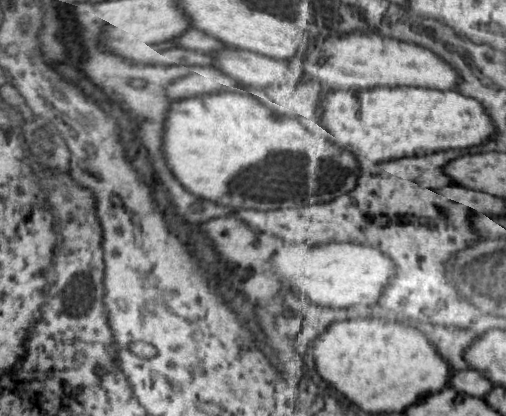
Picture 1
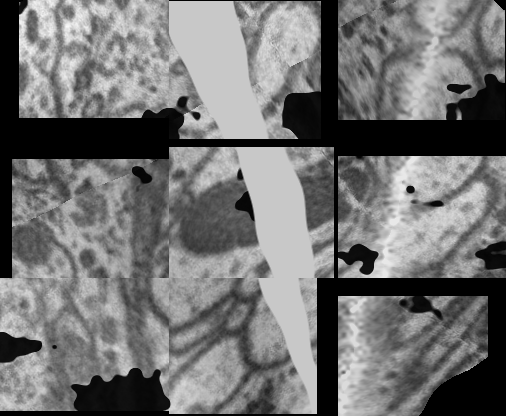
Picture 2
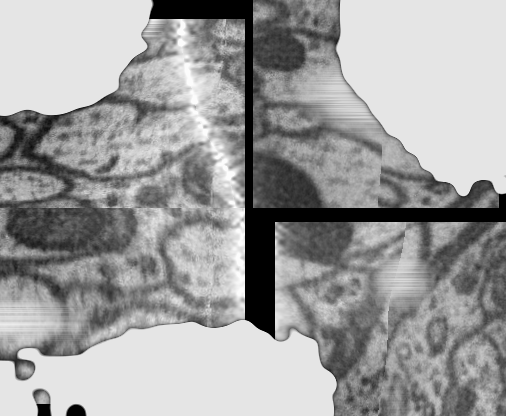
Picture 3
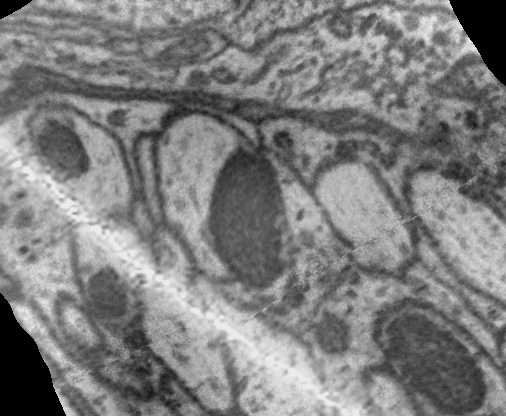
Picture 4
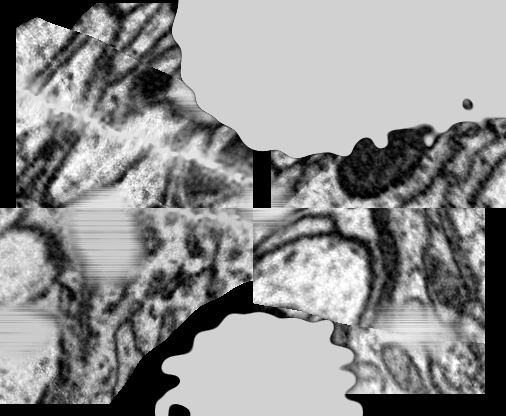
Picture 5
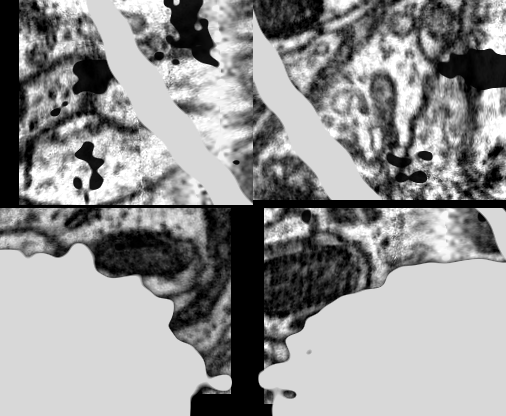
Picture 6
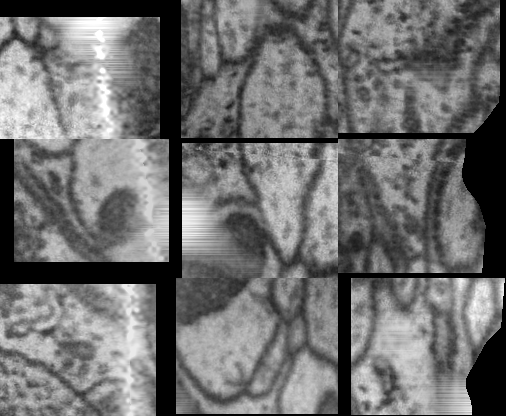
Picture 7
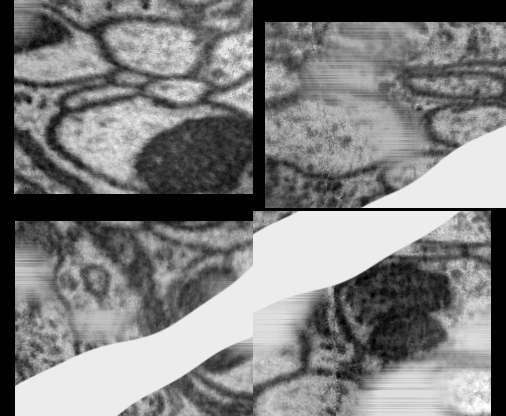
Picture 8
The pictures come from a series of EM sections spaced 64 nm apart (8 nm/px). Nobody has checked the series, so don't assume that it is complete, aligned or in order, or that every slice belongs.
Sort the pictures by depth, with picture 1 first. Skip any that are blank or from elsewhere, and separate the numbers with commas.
1, 2, 3, 4, 5, 6, 7, 8

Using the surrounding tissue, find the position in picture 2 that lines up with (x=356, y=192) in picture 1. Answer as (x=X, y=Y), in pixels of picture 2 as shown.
(x=352, y=99)

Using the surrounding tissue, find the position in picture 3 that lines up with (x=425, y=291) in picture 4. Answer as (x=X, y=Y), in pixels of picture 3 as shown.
(x=152, y=264)

